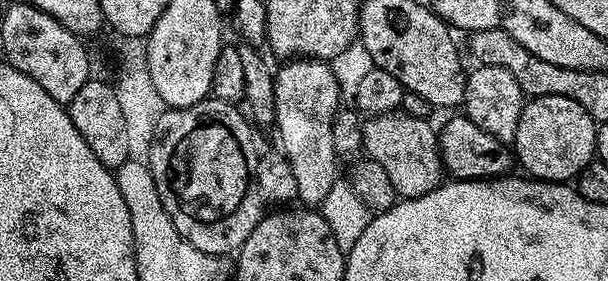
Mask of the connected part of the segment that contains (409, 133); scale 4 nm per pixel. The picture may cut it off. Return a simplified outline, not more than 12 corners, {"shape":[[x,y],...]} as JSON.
{"shape":[[402,112],[362,123],[400,199],[444,181],[439,134]]}

